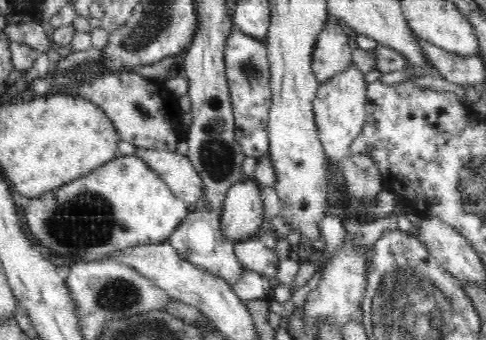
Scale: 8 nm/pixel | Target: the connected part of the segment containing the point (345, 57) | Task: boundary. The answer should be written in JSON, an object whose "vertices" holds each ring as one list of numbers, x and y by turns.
{"vertices":[[330,17,318,34,311,55,311,68,316,79,323,83,334,77,334,74,342,73,352,64,352,52,348,47,348,35,337,19]]}

